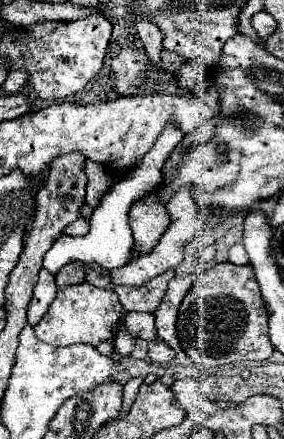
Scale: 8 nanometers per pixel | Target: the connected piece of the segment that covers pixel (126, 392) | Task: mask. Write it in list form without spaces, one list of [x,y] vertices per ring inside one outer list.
[[[130,379],[125,386],[123,387],[123,405],[120,413],[117,417],[112,418],[111,421],[118,420],[125,417],[130,408],[136,399],[140,386],[143,384],[143,381],[136,381],[136,379]]]

